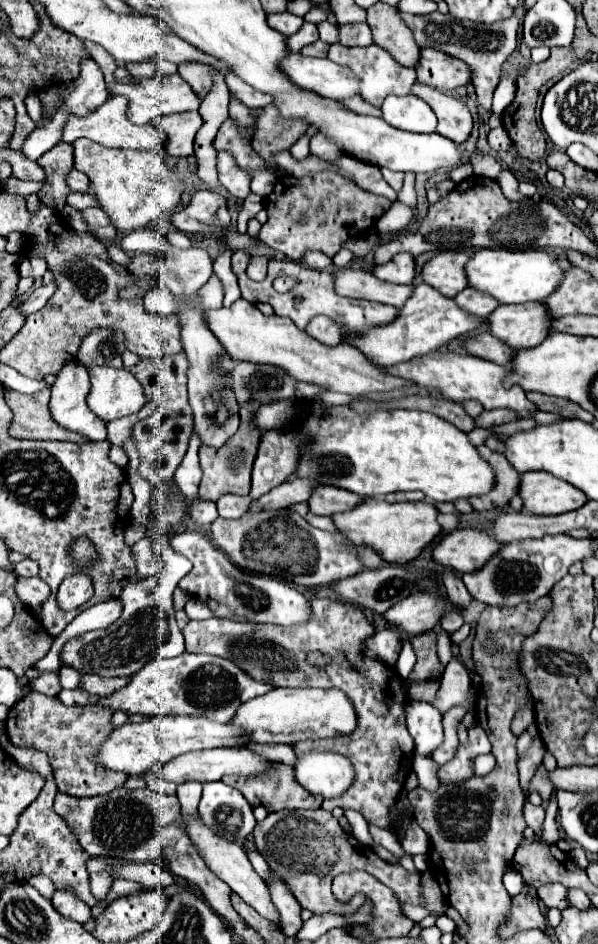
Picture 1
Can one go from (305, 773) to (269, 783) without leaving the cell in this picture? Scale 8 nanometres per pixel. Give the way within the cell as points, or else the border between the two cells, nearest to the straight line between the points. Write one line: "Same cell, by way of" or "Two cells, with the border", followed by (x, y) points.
Two cells, with the border (293, 766), (296, 780), (309, 793), (322, 797), (323, 800)

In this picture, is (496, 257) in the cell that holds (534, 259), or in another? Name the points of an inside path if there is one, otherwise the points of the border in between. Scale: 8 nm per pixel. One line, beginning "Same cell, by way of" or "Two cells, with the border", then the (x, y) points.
Same cell, by way of (515, 258)

